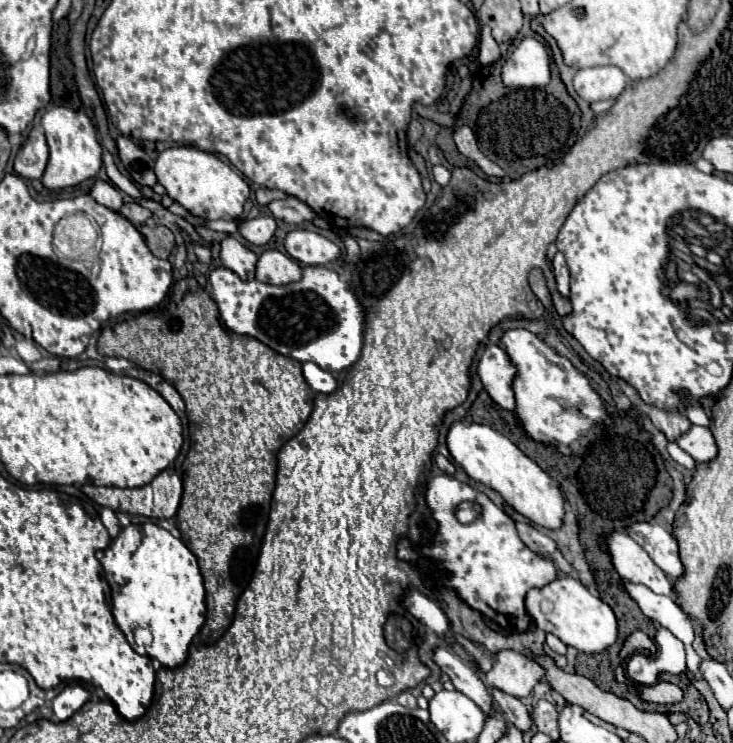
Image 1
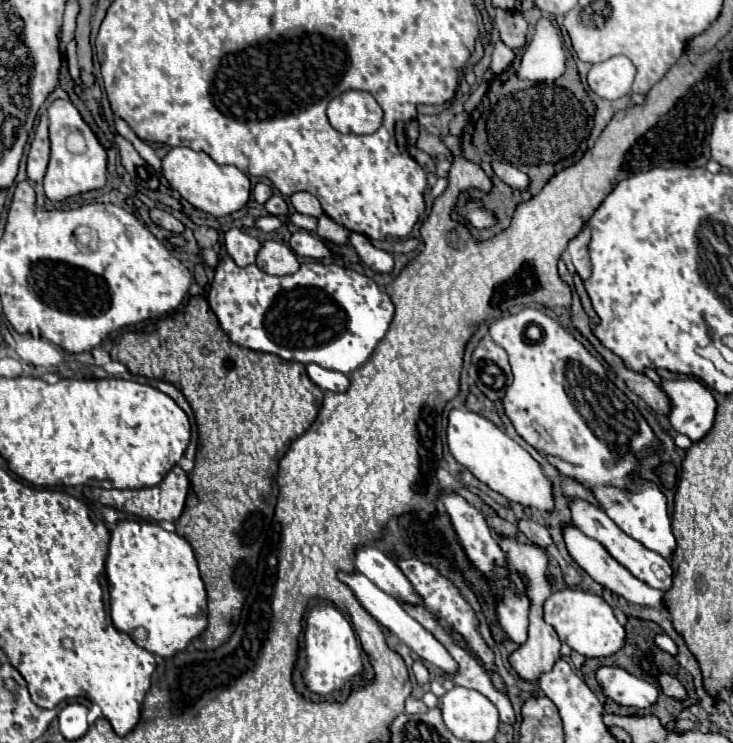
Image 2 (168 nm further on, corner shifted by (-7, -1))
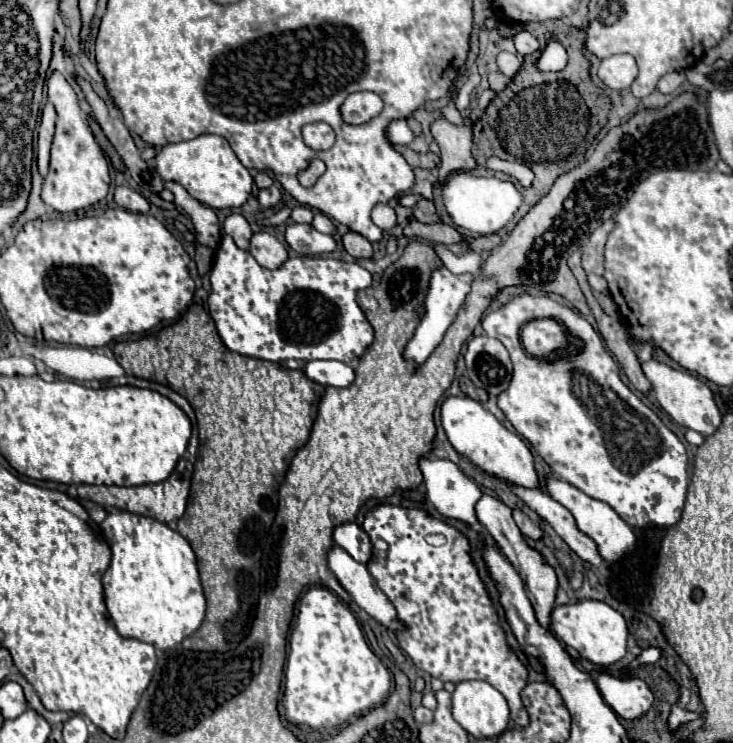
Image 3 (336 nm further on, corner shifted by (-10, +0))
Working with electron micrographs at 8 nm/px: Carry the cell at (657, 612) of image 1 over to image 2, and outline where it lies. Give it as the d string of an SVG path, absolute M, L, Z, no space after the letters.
M566 527L564 529L564 541L566 541L566 547L572 555L572 559L598 583L602 583L606 589L610 589L612 593L618 593L622 595L624 599L632 601L632 603L638 603L638 605L648 605L648 607L658 607L658 609L666 609L664 607L664 591L660 589L654 589L650 585L646 585L644 581L636 579L624 565L620 565L616 559L610 557L610 553L598 543L598 541L592 541L588 535L580 533L580 529L576 527Z

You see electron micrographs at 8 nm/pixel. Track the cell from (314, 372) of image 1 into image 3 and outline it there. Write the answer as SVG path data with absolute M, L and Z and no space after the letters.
M313 360L305 366L305 376L323 386L349 386L355 378L353 368L337 360Z

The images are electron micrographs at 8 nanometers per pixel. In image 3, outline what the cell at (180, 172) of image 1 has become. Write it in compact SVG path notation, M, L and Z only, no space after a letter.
M201 134L193 140L163 146L155 156L155 168L165 182L181 184L195 200L211 208L239 208L253 188L249 170L239 162L229 142L215 134Z

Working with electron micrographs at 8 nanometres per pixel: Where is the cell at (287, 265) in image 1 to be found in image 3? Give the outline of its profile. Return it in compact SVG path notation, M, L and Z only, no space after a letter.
M255 232L249 244L249 254L263 266L263 268L277 268L287 260L285 246L267 232Z

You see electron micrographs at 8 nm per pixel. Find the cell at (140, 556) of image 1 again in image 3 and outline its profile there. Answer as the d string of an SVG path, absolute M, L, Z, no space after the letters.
M109 512L99 526L113 554L111 564L103 574L103 602L117 632L125 638L137 638L141 642L153 644L159 650L169 650L193 634L205 618L205 596L199 582L197 558L189 542L167 524L131 512Z

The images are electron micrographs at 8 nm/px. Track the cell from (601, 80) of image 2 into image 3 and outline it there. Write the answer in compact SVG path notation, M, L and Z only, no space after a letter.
M615 54L601 60L597 70L599 80L611 90L629 88L637 76L637 62L631 54Z

